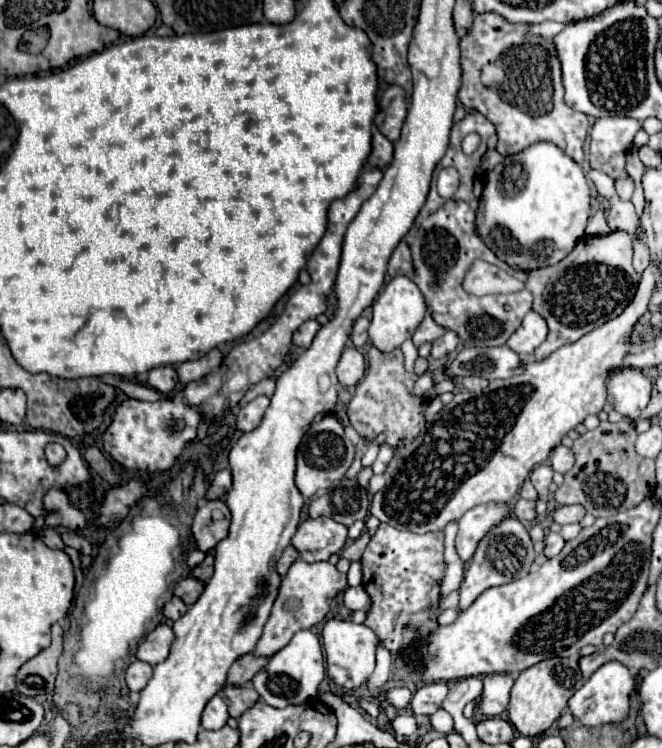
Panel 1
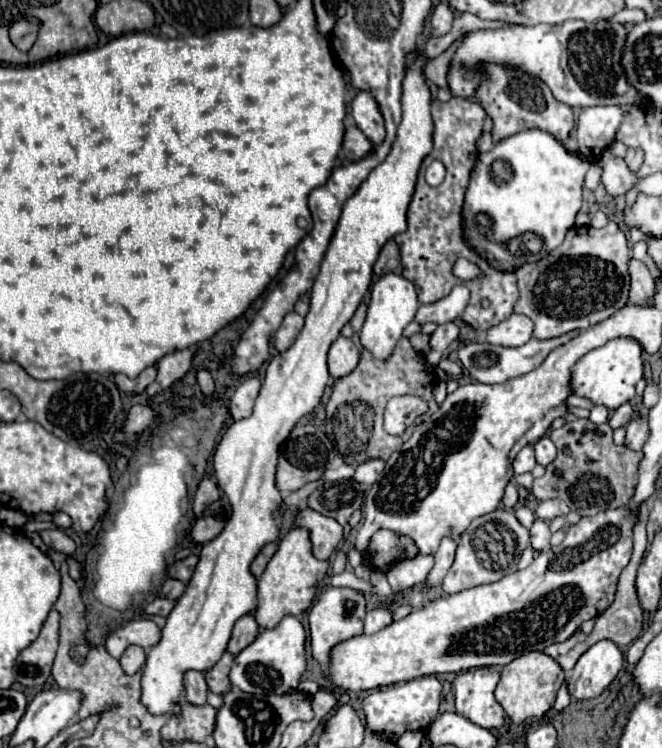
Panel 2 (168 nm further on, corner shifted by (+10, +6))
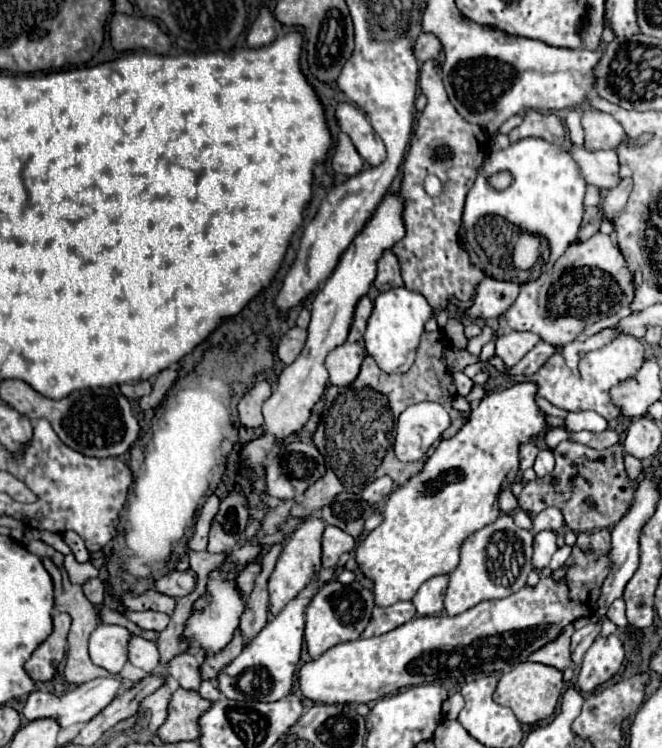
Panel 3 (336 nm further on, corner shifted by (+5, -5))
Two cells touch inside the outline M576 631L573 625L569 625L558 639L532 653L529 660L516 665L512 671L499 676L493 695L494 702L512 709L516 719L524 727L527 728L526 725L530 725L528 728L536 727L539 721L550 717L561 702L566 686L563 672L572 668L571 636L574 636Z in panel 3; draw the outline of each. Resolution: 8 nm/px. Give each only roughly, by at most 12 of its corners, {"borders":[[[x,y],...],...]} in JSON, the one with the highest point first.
{"borders":[[[569,625],[529,660],[564,672],[572,668]],[[527,660],[499,676],[494,702],[532,728],[554,713],[559,669]]]}

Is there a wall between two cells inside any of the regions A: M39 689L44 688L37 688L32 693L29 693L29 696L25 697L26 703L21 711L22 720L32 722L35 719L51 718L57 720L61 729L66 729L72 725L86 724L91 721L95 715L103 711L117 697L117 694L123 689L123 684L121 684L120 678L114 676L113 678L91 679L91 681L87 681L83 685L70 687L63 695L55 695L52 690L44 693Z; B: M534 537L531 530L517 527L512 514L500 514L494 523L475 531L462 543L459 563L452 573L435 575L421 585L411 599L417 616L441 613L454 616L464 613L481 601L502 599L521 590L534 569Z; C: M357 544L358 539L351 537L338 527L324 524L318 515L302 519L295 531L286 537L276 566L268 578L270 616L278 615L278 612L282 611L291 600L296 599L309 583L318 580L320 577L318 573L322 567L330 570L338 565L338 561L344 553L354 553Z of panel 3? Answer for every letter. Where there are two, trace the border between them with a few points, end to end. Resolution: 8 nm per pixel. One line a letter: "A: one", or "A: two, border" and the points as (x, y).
A: one
B: two, border (449, 574), (443, 599), (444, 612)
C: two, border (325, 524), (320, 541), (320, 564), (322, 566)

